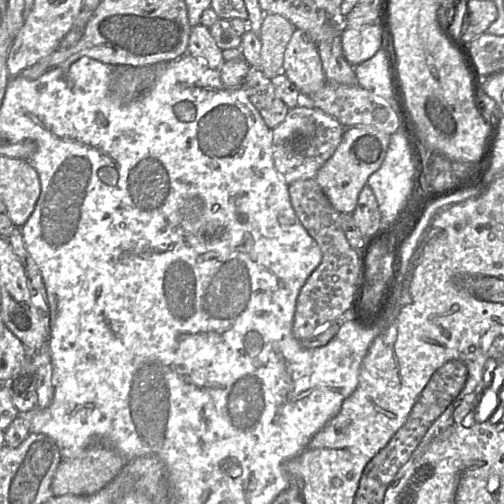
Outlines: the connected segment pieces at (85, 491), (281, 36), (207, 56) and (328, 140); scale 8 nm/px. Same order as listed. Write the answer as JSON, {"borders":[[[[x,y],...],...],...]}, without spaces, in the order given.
{"borders":[[[[93,435],[87,440],[85,449],[76,458],[63,458],[56,469],[51,489],[54,496],[93,495],[104,488],[128,463],[103,436]]],[[[264,13],[260,27],[260,61],[258,67],[270,80],[282,71],[284,53],[296,27],[279,14]]],[[[201,24],[191,27],[187,54],[201,59],[212,69],[219,69],[224,62],[222,50],[216,45],[209,28]]],[[[291,108],[284,121],[272,130],[272,154],[277,172],[288,185],[297,180],[315,178],[319,169],[334,154],[344,132],[345,127],[337,119],[318,108]]]]}

